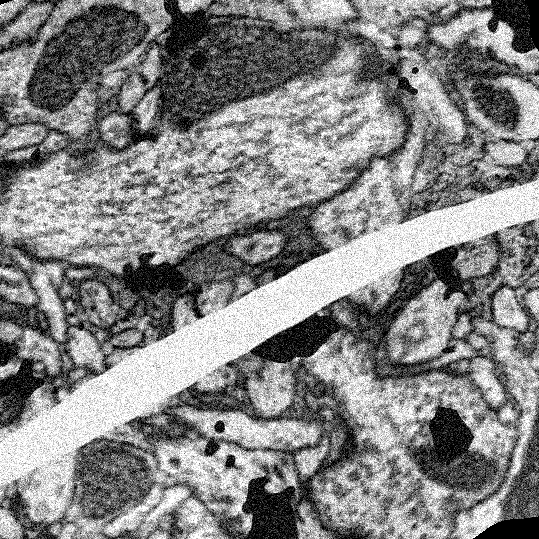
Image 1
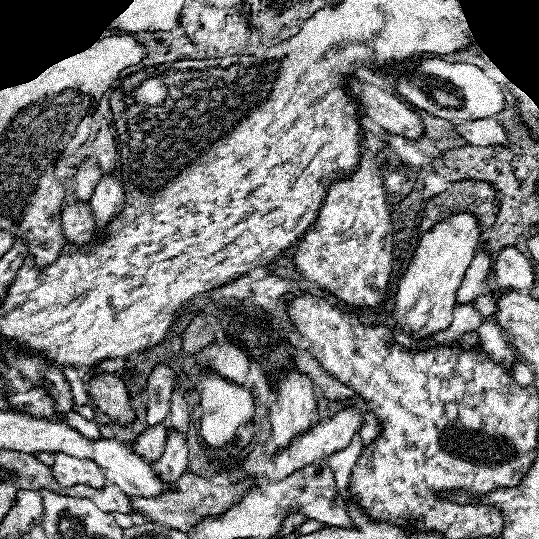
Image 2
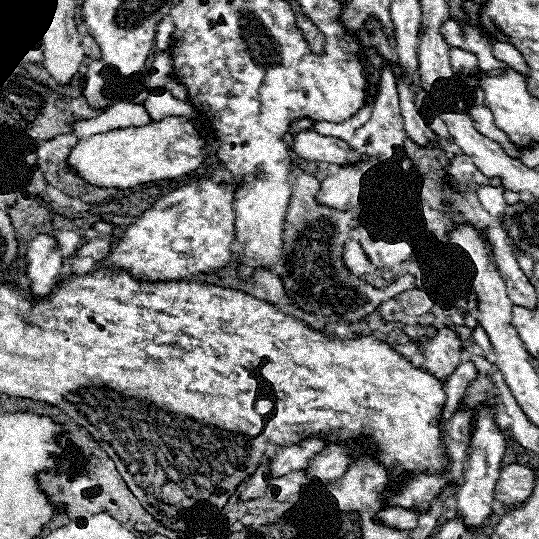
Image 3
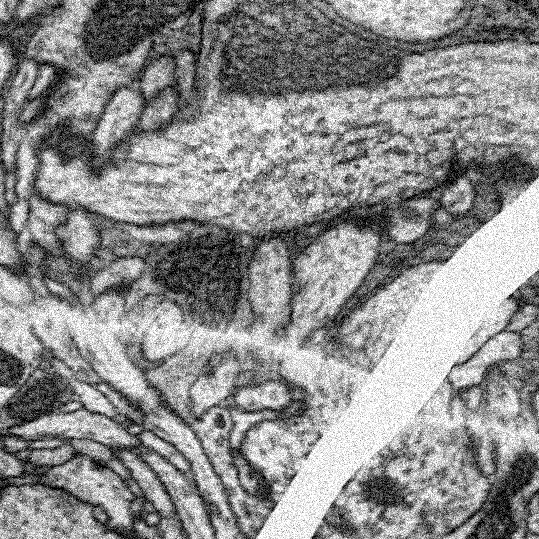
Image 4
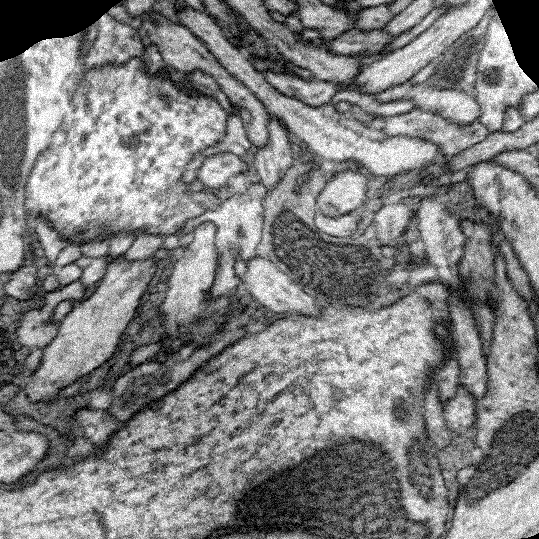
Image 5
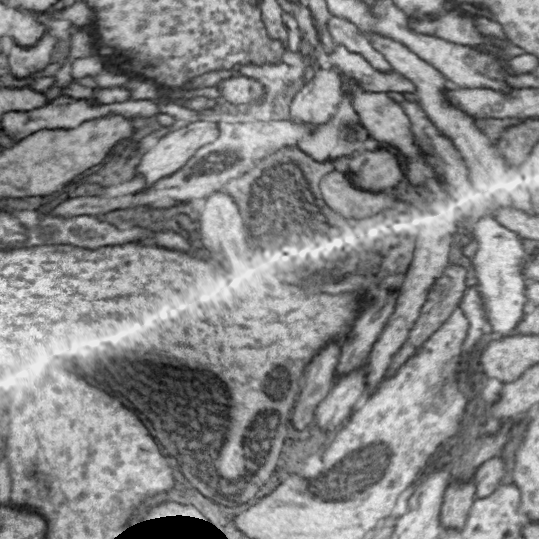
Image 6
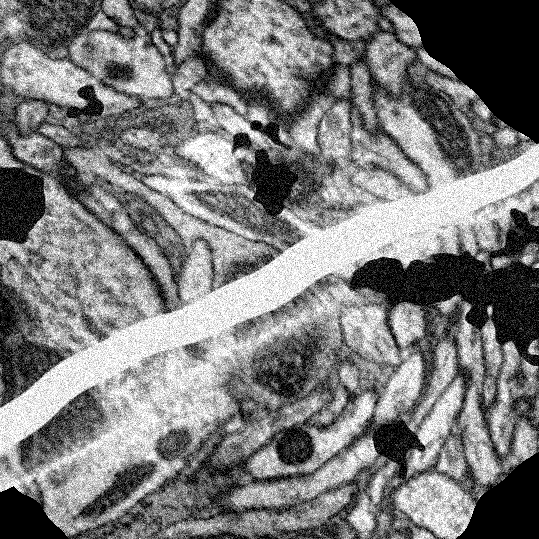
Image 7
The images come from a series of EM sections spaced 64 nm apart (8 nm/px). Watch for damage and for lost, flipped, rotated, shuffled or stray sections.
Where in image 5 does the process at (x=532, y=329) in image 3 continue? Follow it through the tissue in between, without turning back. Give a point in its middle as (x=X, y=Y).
(x=513, y=120)

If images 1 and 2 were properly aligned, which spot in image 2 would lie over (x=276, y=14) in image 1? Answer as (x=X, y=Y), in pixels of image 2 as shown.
(x=215, y=53)

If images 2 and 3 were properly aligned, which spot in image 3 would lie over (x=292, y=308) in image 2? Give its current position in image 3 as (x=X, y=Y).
(x=268, y=245)

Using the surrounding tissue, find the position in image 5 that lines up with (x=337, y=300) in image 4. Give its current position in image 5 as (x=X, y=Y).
(x=176, y=288)

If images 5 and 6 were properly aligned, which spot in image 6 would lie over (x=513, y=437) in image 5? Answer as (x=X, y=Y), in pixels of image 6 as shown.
(x=356, y=469)

